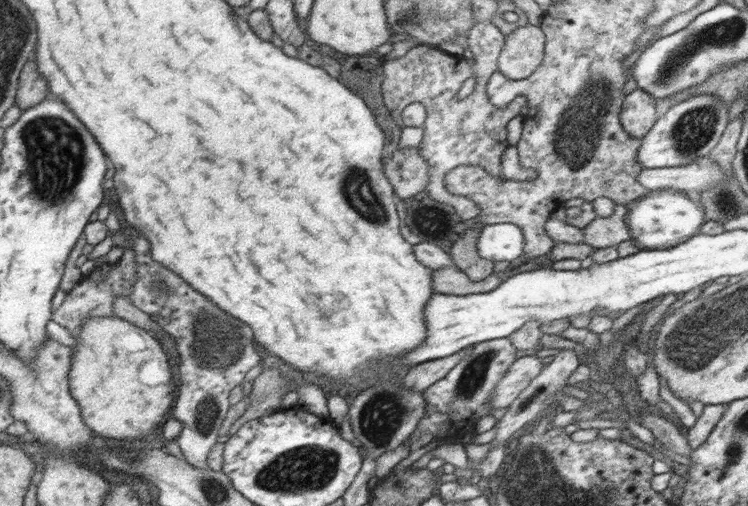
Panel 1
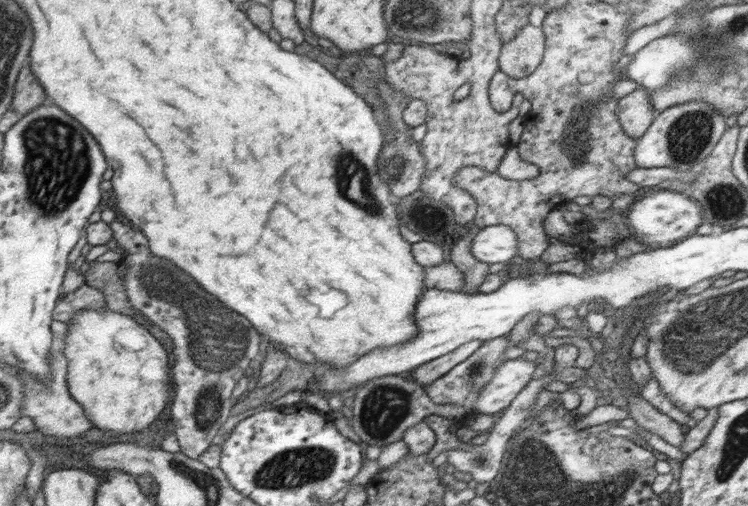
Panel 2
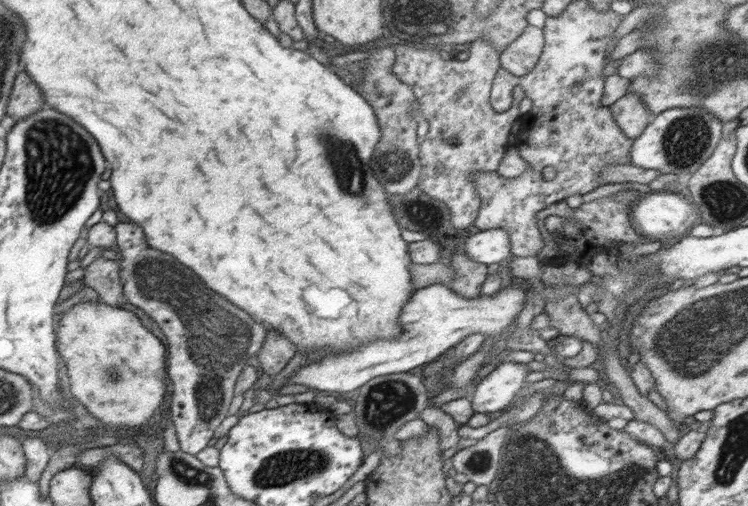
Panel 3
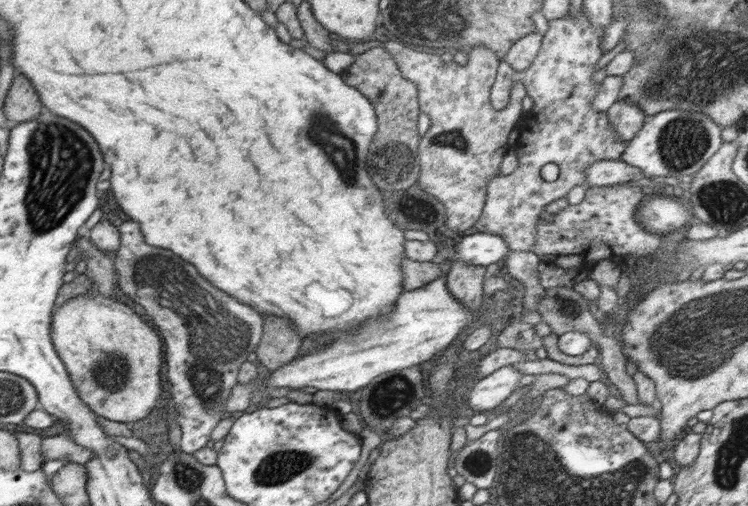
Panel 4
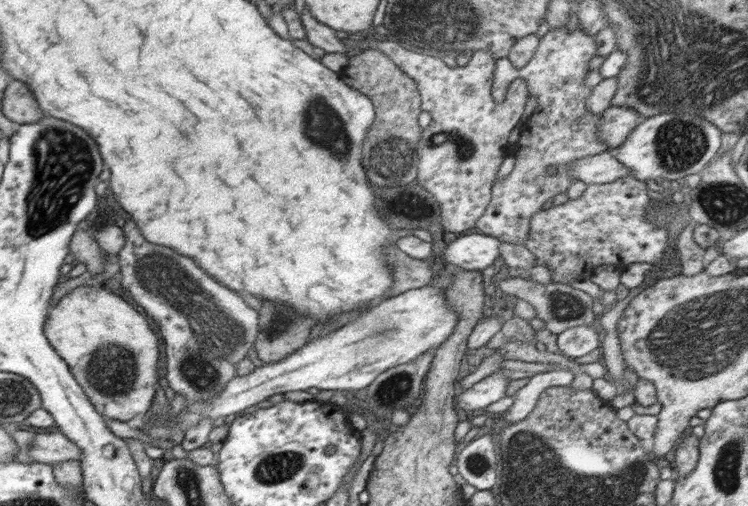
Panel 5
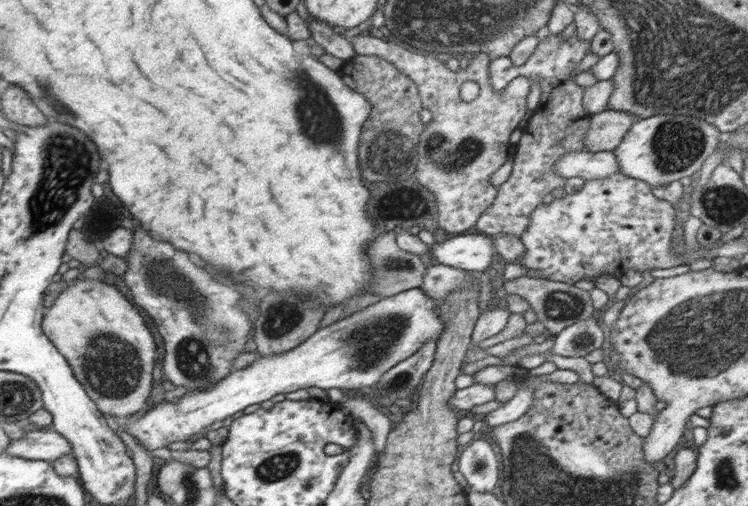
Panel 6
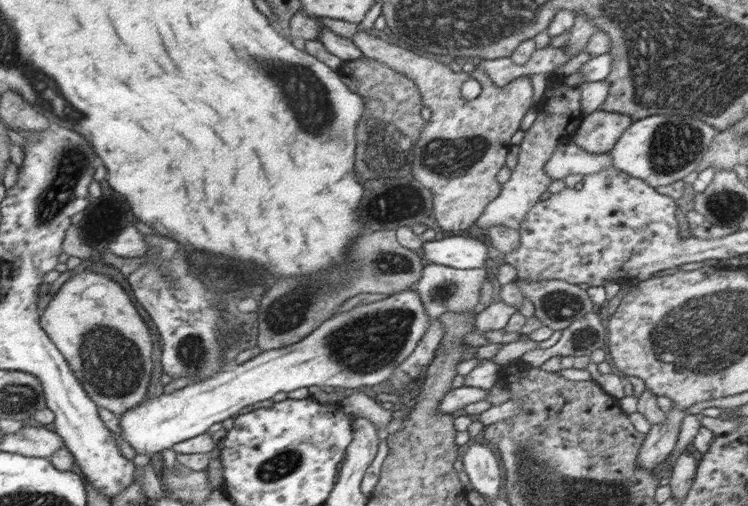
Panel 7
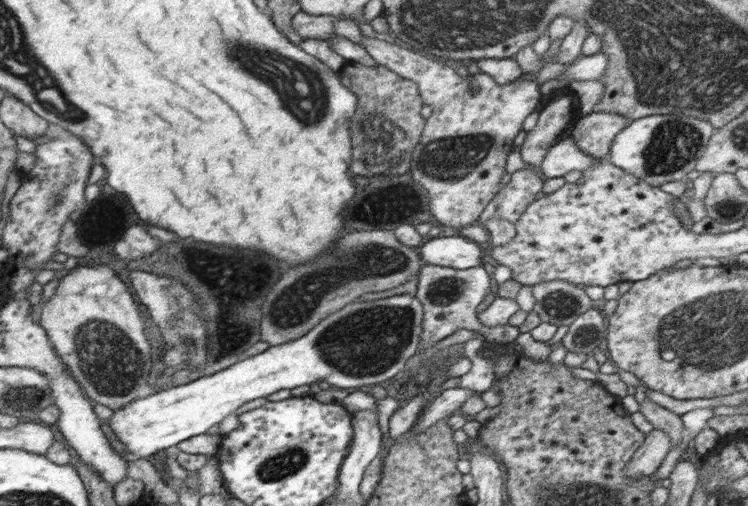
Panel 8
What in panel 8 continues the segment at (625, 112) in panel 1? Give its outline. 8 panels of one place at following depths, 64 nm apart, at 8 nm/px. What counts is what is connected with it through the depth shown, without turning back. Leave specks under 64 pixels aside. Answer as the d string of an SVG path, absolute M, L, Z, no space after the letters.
M593 112L581 116L574 124L570 137L582 152L604 159L609 154L614 137L631 122L620 114Z

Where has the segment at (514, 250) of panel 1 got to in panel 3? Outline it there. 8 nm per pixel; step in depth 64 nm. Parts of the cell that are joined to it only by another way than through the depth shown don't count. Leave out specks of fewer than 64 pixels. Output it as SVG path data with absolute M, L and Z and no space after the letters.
M488 229L479 231L474 235L464 238L466 258L486 266L502 263L503 260L512 258L511 240L504 229Z

